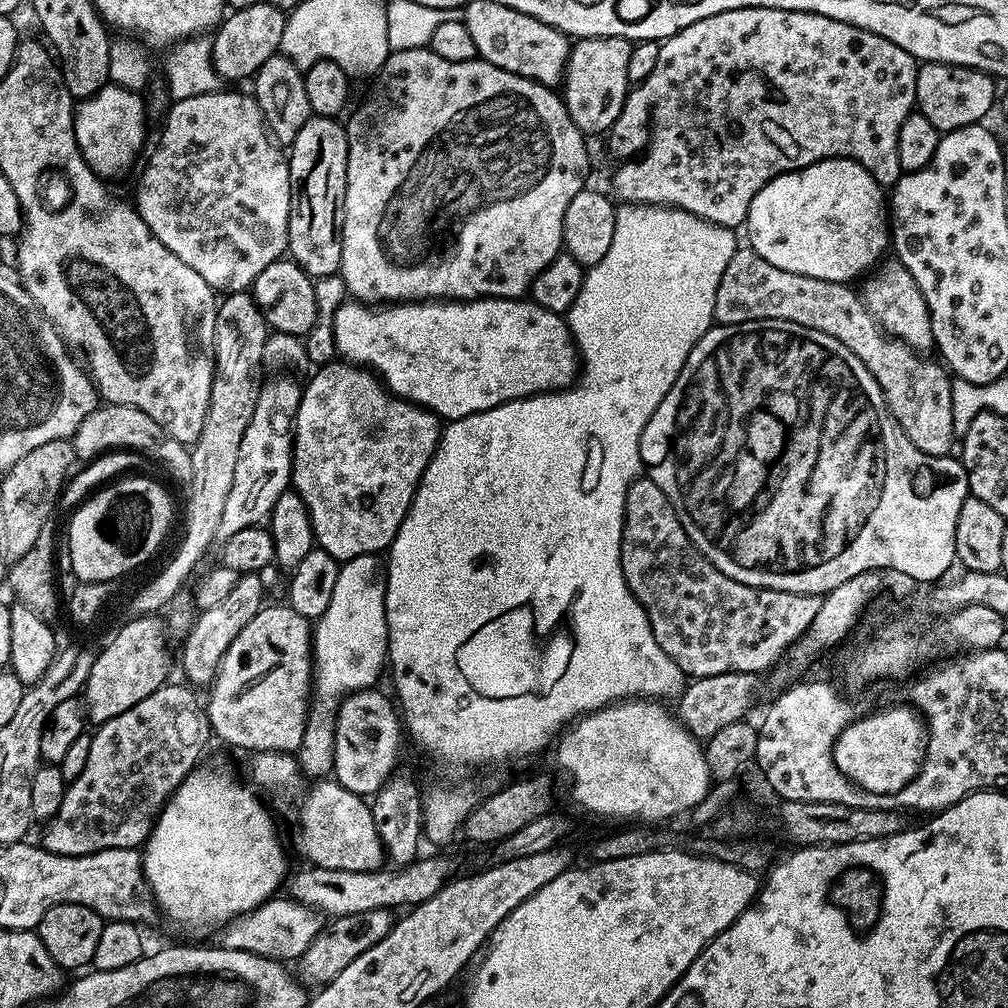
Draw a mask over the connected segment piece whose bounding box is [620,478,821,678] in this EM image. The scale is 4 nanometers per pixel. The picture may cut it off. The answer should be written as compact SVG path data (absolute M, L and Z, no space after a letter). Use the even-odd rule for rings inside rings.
M647 478L636 479L626 490L620 561L622 574L634 598L644 607L658 646L666 650L668 657L675 660L688 678L727 672L764 674L779 656L781 659L787 653L810 622L814 622L820 609L819 596L746 586L722 574L722 570L718 570L692 545L670 498L666 498L660 487Z

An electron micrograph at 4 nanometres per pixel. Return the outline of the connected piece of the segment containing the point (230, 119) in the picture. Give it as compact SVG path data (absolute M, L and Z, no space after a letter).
M207 92L198 94L194 98L182 98L171 105L168 117L164 120L164 129L160 132L160 141L156 144L156 149L152 152L152 157L148 160L148 165L144 168L144 173L140 176L140 182L136 190L136 200L134 207L140 213L140 217L150 226L154 238L166 246L186 266L190 266L197 274L202 274L206 282L213 290L220 294L230 292L243 292L251 289L252 284L275 260L281 259L289 251L288 249L288 219L291 212L291 180L290 170L288 169L288 159L285 149L272 139L264 122L264 115L260 113L260 107L255 95L244 92Z

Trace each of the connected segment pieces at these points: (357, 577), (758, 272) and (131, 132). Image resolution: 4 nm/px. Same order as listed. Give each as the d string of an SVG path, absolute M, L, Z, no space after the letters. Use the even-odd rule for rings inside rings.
M379 555L359 556L353 560L345 560L341 563L338 582L334 582L334 595L330 597L330 606L326 606L326 614L322 614L319 620L315 621L314 631L312 633L312 659L314 661L314 676L318 683L310 697L310 711L308 713L308 723L304 730L304 737L298 749L298 759L300 767L312 778L324 778L333 771L336 763L336 712L340 708L340 702L344 699L346 693L351 694L361 690L368 690L373 687L372 684L380 676L380 671L385 671L388 658L388 623L386 622L386 606L384 605L384 591L388 585L388 574L386 564Z
M737 247L734 258L726 266L722 278L718 282L718 290L714 298L714 310L712 311L716 324L741 324L751 320L785 320L786 322L798 322L798 326L810 326L814 330L822 330L822 334L830 334L830 338L838 338L866 370L878 382L878 386L884 395L886 406L890 414L898 422L898 426L922 450L931 456L946 456L953 451L952 440L957 439L954 430L954 410L952 409L952 385L953 377L949 369L943 363L929 358L912 348L889 336L880 323L870 314L870 310L864 304L863 299L847 283L839 284L822 278L810 278L802 274L790 274L786 270L778 270L778 266L770 266L751 247Z
M107 83L96 95L79 101L74 108L74 138L82 158L101 178L120 176L136 160L144 148L144 135L148 132L148 116L144 113L144 100L139 91Z

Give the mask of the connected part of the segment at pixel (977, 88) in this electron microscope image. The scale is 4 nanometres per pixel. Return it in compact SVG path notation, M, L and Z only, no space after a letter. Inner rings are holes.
M924 62L916 70L916 108L923 116L943 134L965 128L971 124L981 123L991 108L998 104L997 81L982 70L974 70L957 64L943 64L942 62Z

